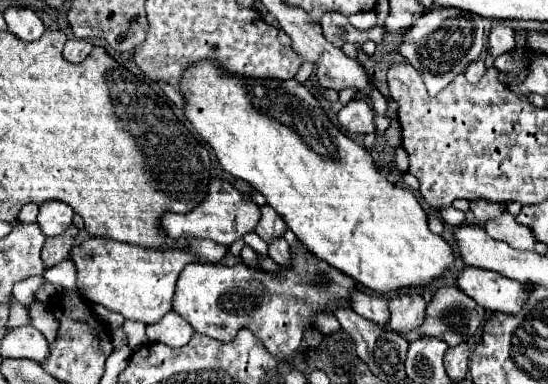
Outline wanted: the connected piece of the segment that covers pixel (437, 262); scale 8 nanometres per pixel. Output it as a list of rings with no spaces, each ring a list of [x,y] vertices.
[[[205,59],[185,71],[183,93],[187,99],[187,119],[211,145],[221,167],[261,191],[297,239],[319,259],[341,269],[377,295],[389,295],[389,291],[397,291],[399,287],[431,283],[453,267],[455,255],[451,245],[429,229],[427,215],[415,195],[387,183],[377,171],[369,151],[339,133],[305,85],[295,79],[227,77],[213,61]]]

